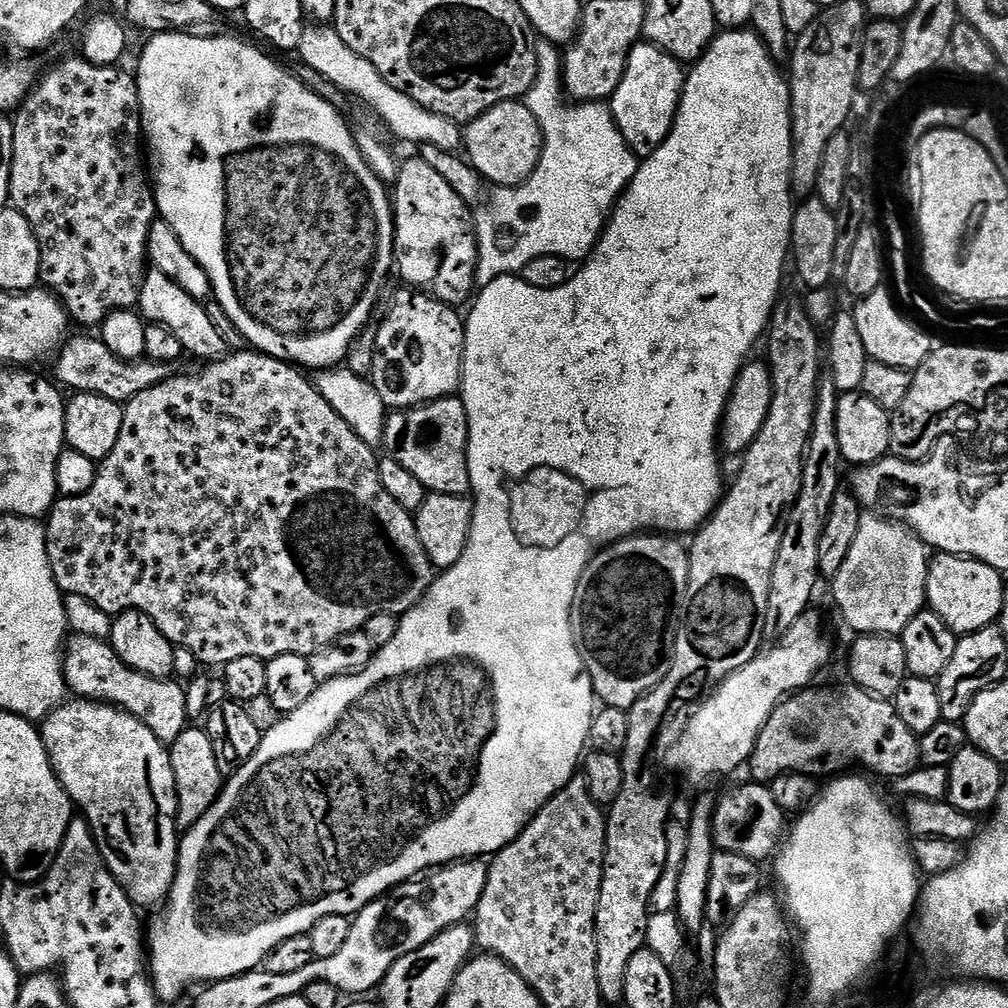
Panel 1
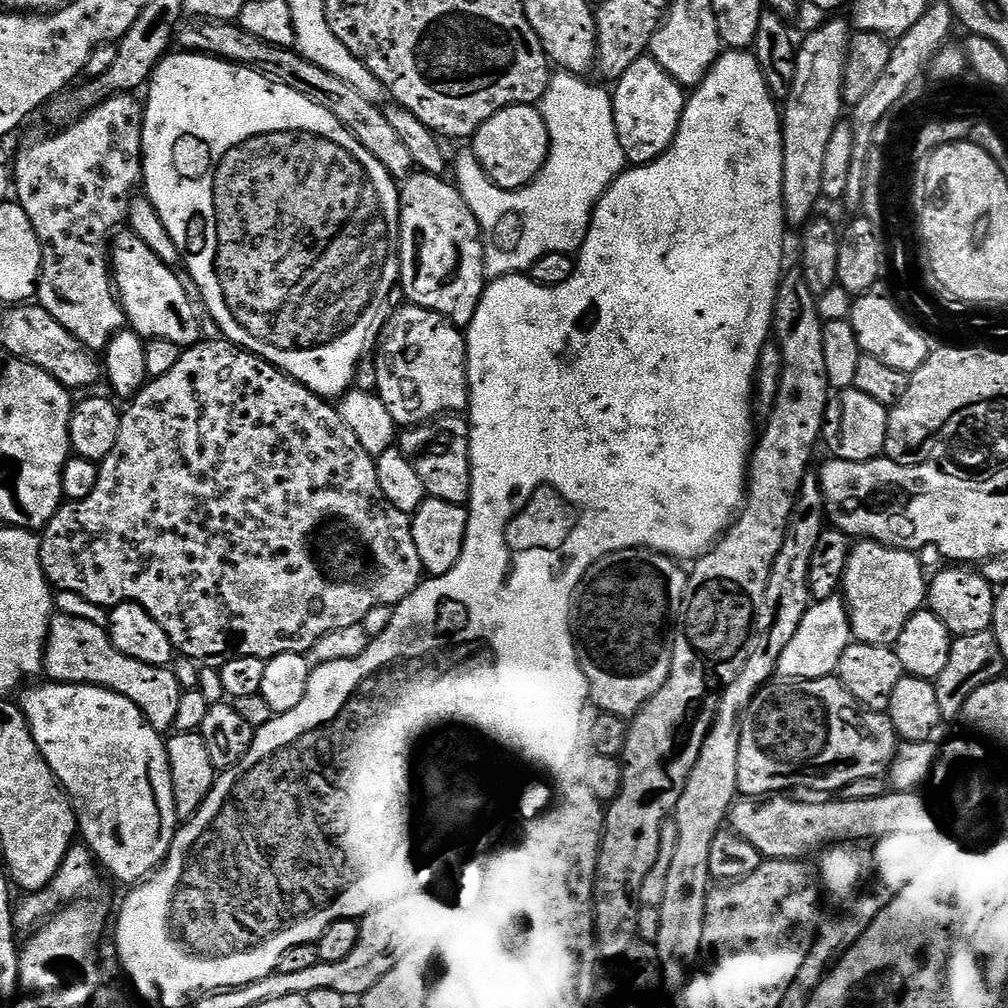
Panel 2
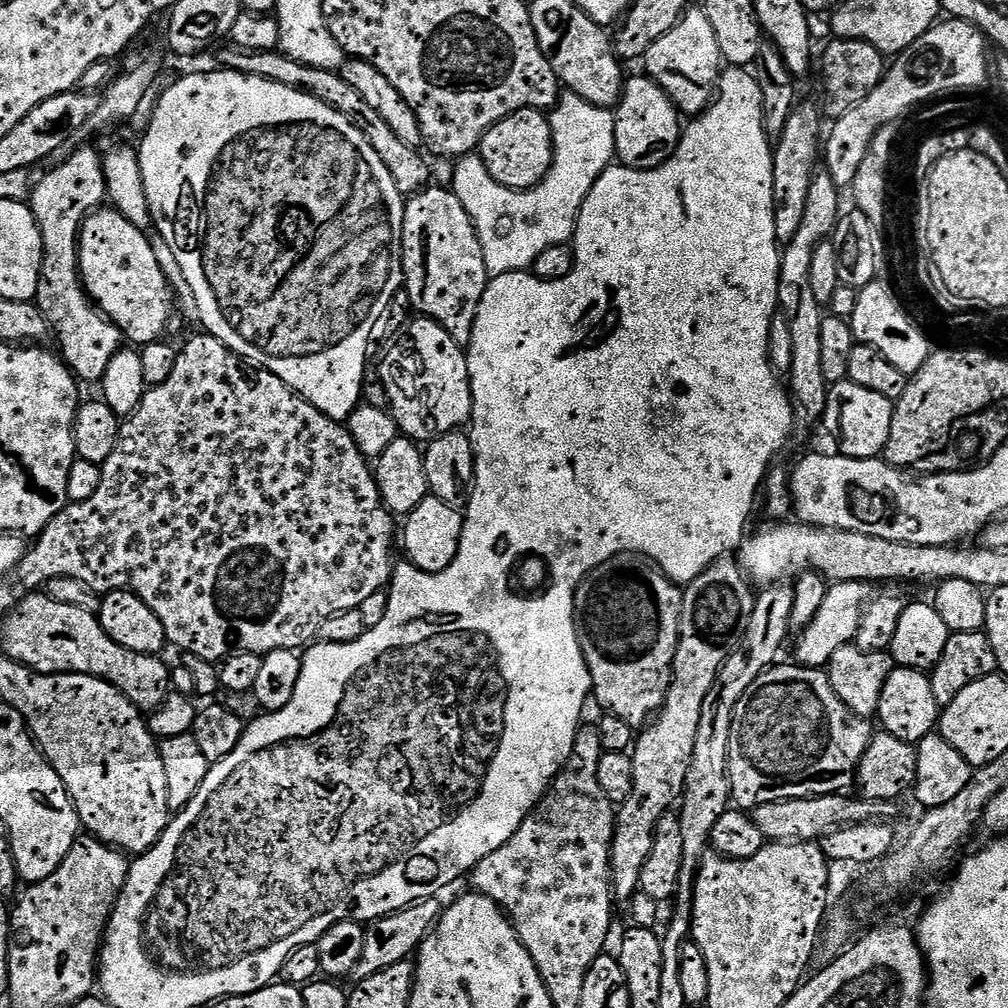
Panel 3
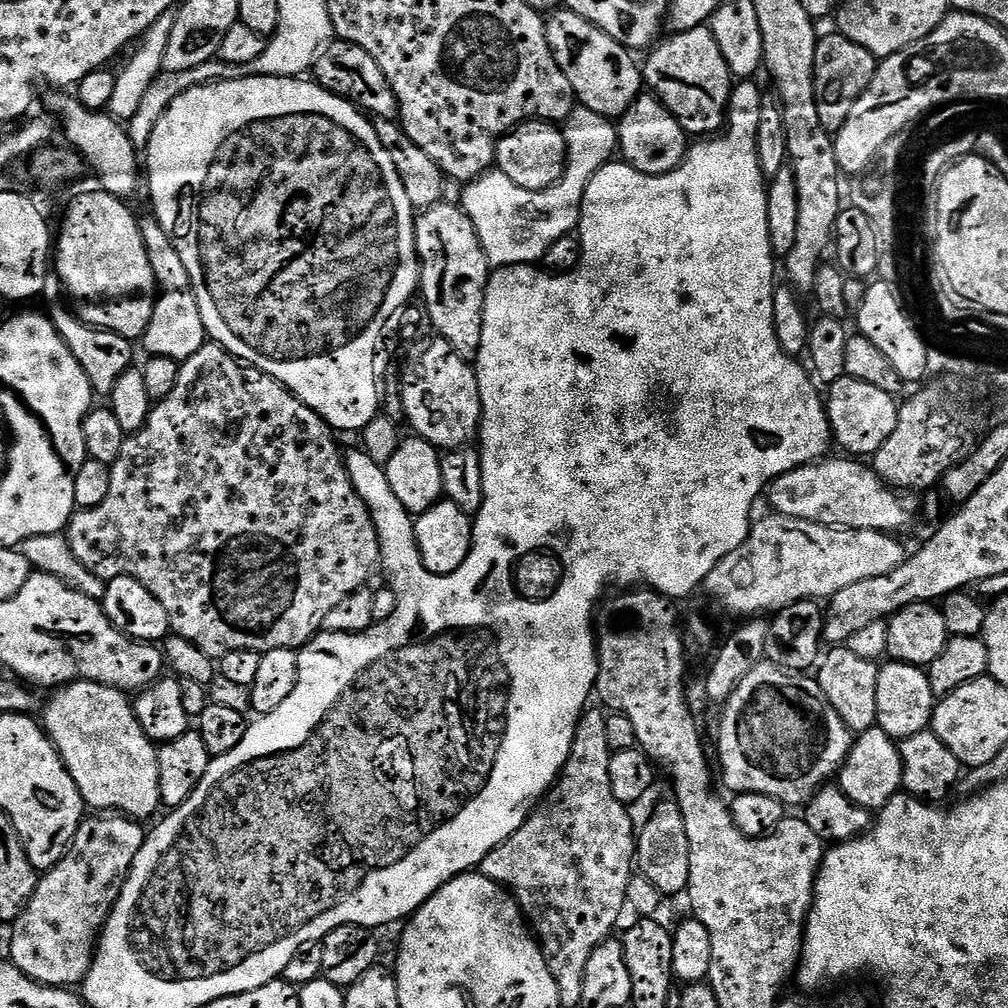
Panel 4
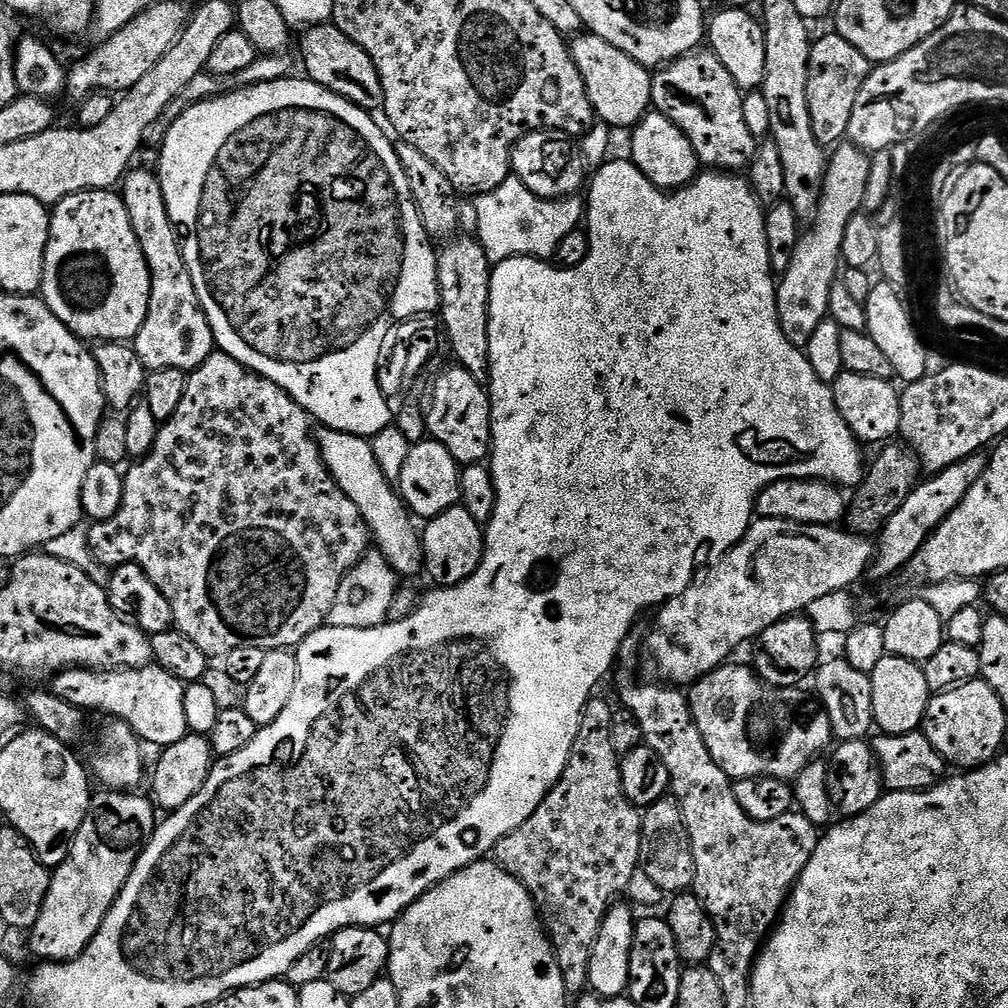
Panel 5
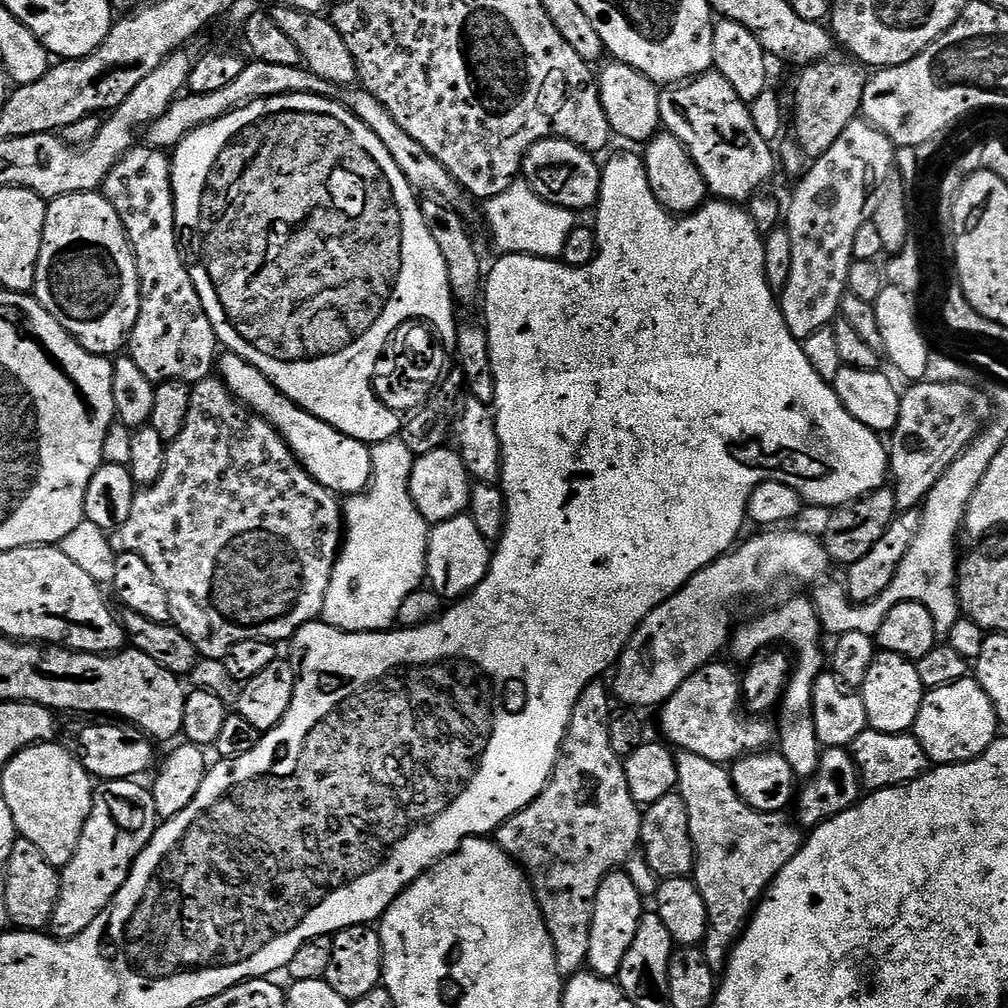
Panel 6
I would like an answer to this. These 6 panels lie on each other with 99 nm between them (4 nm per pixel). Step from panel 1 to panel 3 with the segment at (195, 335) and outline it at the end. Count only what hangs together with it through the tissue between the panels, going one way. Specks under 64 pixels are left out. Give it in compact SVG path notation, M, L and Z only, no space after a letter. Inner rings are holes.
M111 206L91 212L80 228L80 279L84 282L84 288L91 296L93 305L114 321L136 346L152 344L161 339L172 320L172 288L168 285L168 276L151 242L144 236L147 236L145 229L131 224Z

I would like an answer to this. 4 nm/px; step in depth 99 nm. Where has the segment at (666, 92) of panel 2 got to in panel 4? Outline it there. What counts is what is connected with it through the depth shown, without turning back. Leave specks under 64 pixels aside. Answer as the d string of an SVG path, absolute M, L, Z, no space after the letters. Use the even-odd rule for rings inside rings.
M641 94L630 110L618 120L618 152L623 163L647 176L661 176L683 164L690 147L684 127L666 110L662 101L651 94Z

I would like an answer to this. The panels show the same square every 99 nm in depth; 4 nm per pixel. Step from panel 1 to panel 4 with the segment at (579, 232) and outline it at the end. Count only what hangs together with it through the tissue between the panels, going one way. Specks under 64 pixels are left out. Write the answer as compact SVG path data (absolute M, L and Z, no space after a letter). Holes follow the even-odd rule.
M580 106L568 117L563 134L568 147L568 165L564 168L564 177L554 186L541 192L526 190L510 182L506 174L489 170L465 187L468 189L464 192L463 210L470 218L493 269L515 264L535 265L543 261L546 250L550 250L558 238L571 236L577 231L586 186L590 186L590 178L598 174L600 167L613 159L618 148L618 128L609 117L599 116Z

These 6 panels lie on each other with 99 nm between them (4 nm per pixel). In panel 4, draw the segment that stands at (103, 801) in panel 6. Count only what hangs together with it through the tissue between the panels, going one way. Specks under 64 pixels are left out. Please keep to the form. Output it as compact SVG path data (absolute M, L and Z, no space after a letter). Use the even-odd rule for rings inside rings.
M92 814L81 823L76 837L72 839L71 848L49 872L37 879L34 898L15 924L11 925L10 959L18 970L22 970L22 974L55 988L72 988L87 978L104 924L118 902L120 891L124 889L138 850L142 850L145 835L143 823L123 814Z

